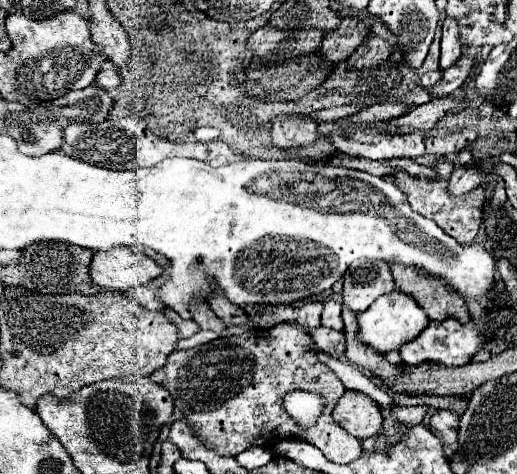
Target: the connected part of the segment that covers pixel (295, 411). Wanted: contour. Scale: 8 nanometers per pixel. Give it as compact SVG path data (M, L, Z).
M294 391L286 395L284 407L298 423L302 423L302 427L310 427L320 417L322 399L320 395L312 395L308 391Z

